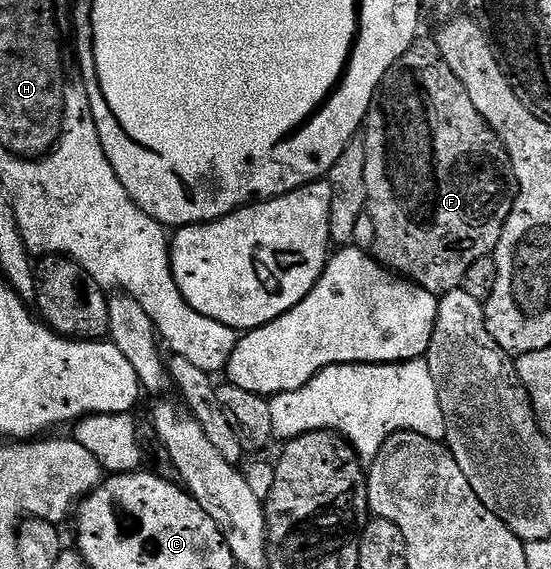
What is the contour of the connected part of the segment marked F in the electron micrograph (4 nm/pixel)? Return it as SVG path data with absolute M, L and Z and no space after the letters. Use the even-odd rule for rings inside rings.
M419 37L403 53L403 57L383 77L383 81L377 87L377 92L369 101L369 112L363 124L363 142L367 153L367 169L365 170L365 184L367 185L367 214L371 221L375 221L375 245L372 254L376 260L384 267L389 268L397 275L404 277L411 283L429 290L430 293L438 297L445 295L449 291L456 291L464 284L467 269L479 261L479 257L492 255L499 245L499 237L503 233L503 225L513 208L513 197L515 194L515 184L513 182L513 167L509 164L509 155L505 151L505 146L501 139L487 125L485 118L475 109L471 102L471 97L467 97L467 89L451 73L447 61L443 61L441 50L437 47L436 38Z

